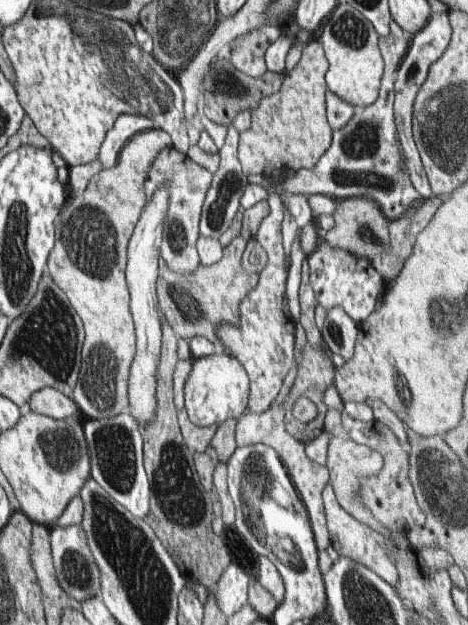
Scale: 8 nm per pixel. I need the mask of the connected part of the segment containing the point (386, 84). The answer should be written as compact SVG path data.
M392 21L390 23L390 32L387 37L378 38L378 46L384 59L384 74L380 83L380 92L378 98L371 104L366 105L355 113L355 116L349 120L347 125L341 129L332 132L332 144L329 149L319 158L315 167L311 169L297 169L296 176L292 179L286 179L281 184L272 184L272 187L265 187L264 185L248 184L245 188L244 194L241 196L240 205L249 209L258 201L266 200L268 198L268 189L275 190L279 195L281 190L290 191L292 194L323 194L330 198L363 198L367 197L375 200L385 217L389 221L399 219L406 211L413 205L422 205L425 197L413 187L406 165L404 162L404 153L401 149L397 129L395 129L395 114L394 114L394 81L396 80L396 73L401 63L401 59L407 51L409 45L408 34L399 27L398 23Z

